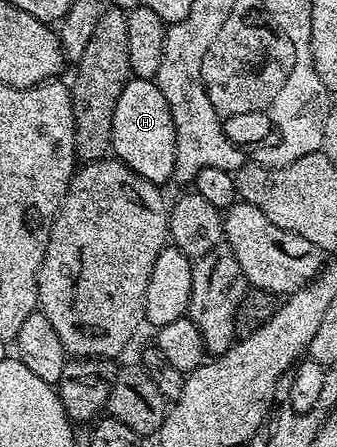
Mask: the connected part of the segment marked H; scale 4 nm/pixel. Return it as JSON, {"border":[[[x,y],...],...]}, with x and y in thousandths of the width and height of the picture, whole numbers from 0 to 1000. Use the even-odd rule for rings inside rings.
{"border":[[[398,172],[368,195],[368,204],[356,204],[344,257],[332,257],[332,342],[347,358],[404,383],[404,391],[472,418],[490,416],[490,405],[519,394],[516,268],[499,239],[499,221],[487,221],[466,179]]]}

